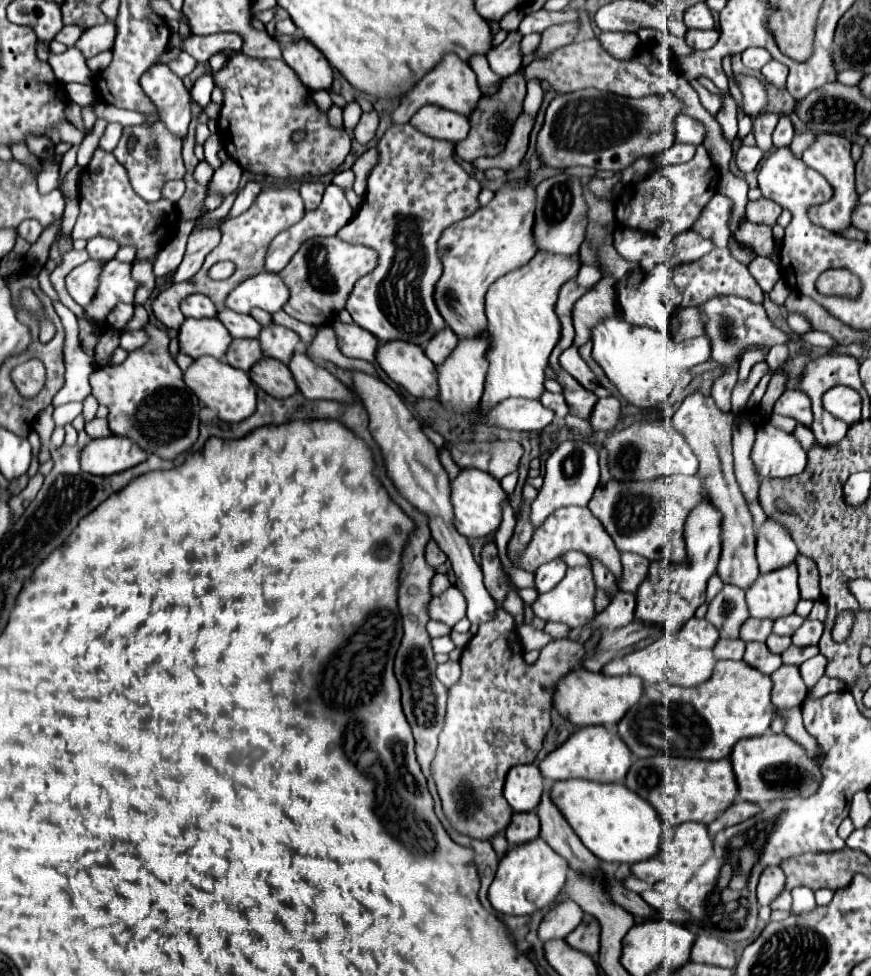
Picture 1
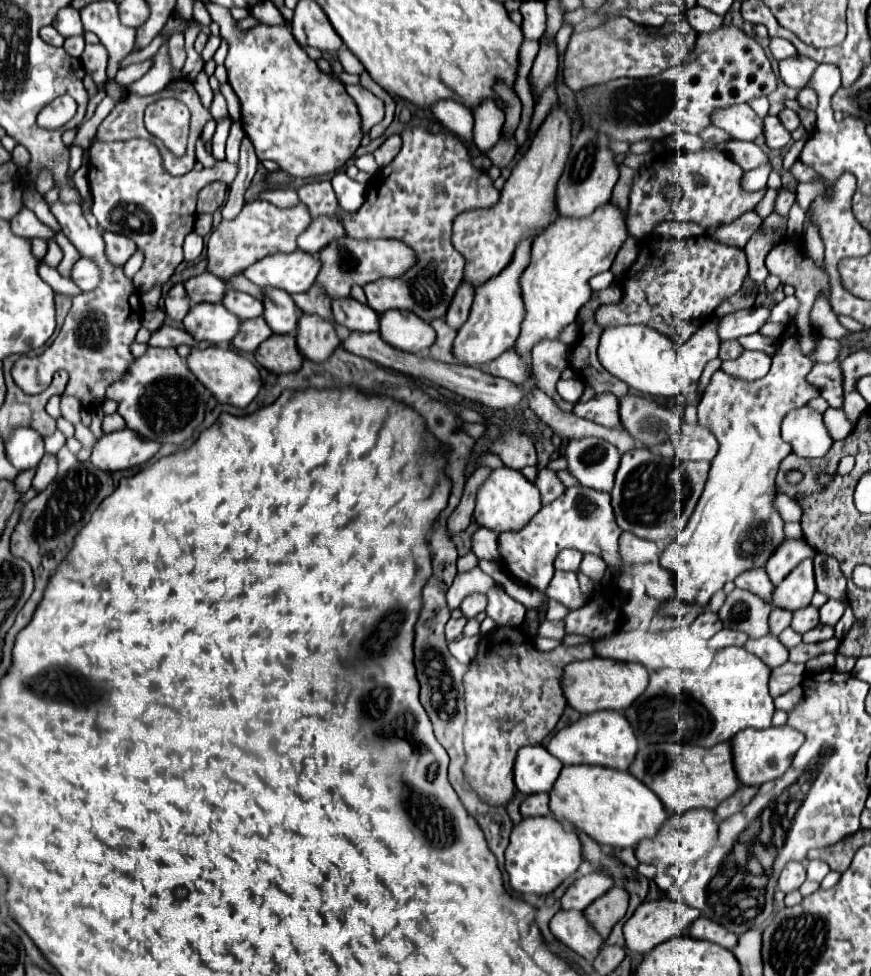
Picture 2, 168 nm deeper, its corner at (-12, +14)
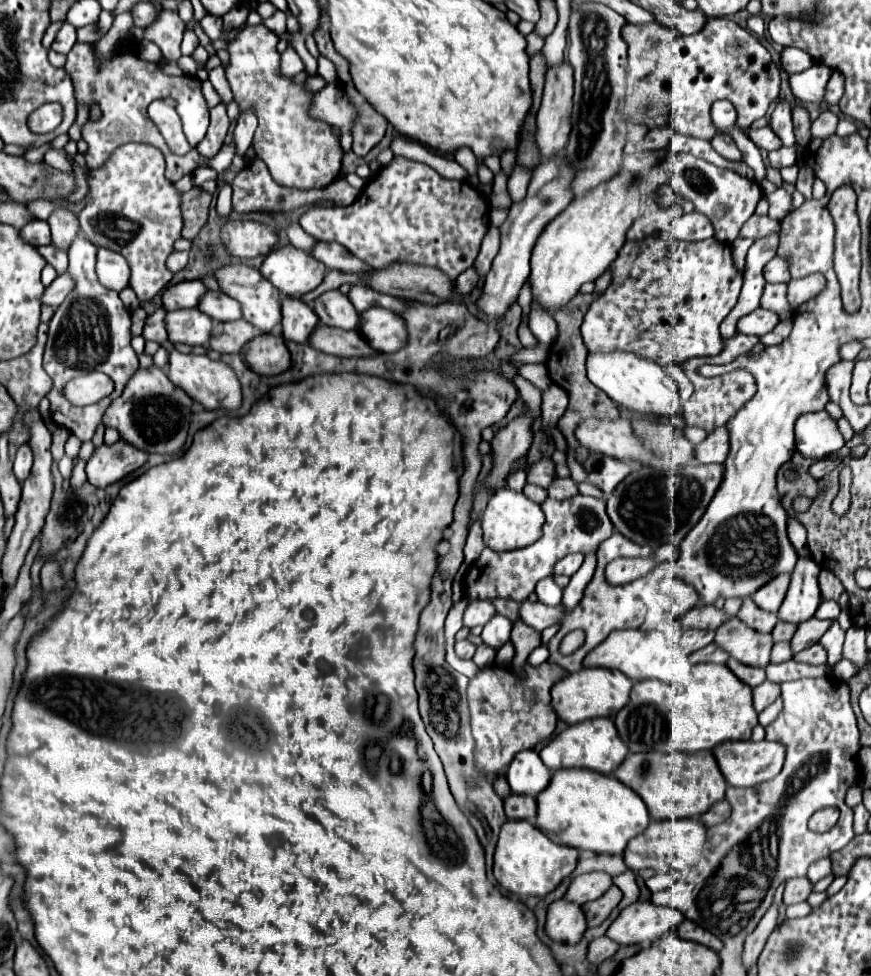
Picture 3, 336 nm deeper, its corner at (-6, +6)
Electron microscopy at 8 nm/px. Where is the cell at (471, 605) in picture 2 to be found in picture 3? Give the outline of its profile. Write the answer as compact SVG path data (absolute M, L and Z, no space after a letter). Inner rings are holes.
M472 602L466 612L464 612L464 626L474 628L474 626L484 626L492 614L496 612L496 608L492 606L492 602Z

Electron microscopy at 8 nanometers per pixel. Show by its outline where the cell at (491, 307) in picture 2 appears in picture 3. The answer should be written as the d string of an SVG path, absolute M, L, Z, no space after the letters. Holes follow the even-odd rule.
M560 154L558 158L554 158L554 162L542 162L542 166L536 166L536 170L532 172L532 180L528 184L528 194L522 202L514 202L506 222L500 226L500 252L492 262L490 272L486 274L486 284L484 284L484 294L478 300L478 308L494 318L500 318L508 306L518 298L518 292L522 288L522 284L528 280L530 276L530 254L534 248L536 238L540 236L540 232L546 228L546 224L558 216L574 198L574 194L570 194L570 178L574 178L574 170L570 170L570 166L566 166L566 156Z

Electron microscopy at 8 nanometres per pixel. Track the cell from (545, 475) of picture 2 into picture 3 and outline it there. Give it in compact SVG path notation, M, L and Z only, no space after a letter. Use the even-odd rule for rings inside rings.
M558 478L550 488L548 494L556 500L566 500L572 496L578 496L578 484L572 478Z

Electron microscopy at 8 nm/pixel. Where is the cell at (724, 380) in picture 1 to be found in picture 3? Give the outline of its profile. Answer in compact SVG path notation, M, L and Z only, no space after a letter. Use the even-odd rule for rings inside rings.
M654 232L638 242L626 240L608 270L612 274L610 286L598 302L590 306L582 324L582 338L590 354L630 350L634 354L642 354L642 358L658 362L660 366L668 366L694 356L716 356L722 352L724 344L718 328L736 306L742 288L742 272L734 266L730 246L716 238L690 242L674 240L670 232Z

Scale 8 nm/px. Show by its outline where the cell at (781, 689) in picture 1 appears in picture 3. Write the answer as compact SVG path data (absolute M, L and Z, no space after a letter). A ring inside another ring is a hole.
M766 680L764 684L760 684L760 686L756 686L756 688L752 690L754 710L756 710L756 712L762 712L762 710L764 710L766 706L770 706L778 696L780 696L780 686L774 684L774 682L770 682L770 680Z

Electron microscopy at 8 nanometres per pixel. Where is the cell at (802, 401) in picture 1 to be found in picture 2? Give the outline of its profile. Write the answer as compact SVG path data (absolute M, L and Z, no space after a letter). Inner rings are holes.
M838 362L816 364L808 374L808 382L820 390L820 396L828 402L828 406L842 406L842 374Z

